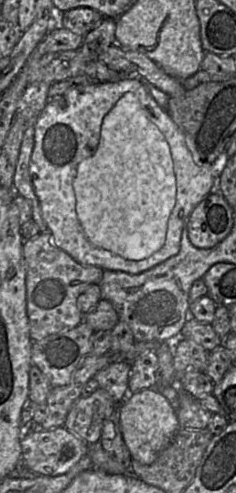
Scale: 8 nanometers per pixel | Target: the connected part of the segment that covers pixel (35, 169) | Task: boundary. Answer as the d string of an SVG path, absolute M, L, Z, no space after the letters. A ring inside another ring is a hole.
M123 78L118 81L113 82L101 82L101 83L91 83L89 85L78 85L75 86L68 91L66 91L61 97L59 98L52 98L47 101L44 109L38 116L35 124L34 124L34 149L31 155L30 167L29 172L33 184L33 188L35 194L39 200L41 215L43 220L45 221L48 232L51 234L53 243L56 247L60 248L62 251L66 252L69 256L71 256L75 261L82 265L92 265L99 267L103 270L111 270L111 271L122 271L125 273L137 275L143 272L146 272L154 267L158 266L159 264L165 262L169 258L177 255L180 250L180 241L182 236L182 230L184 227L185 222L187 221L188 217L190 216L193 209L204 199L206 198L211 191L216 191L215 188L217 186L217 176L219 176L219 159L214 164L202 164L197 165L192 157L190 150L188 149L185 141L185 137L183 132L179 129L176 123L172 120L170 115L167 111L162 108L148 93L145 87L145 82L140 78Z

